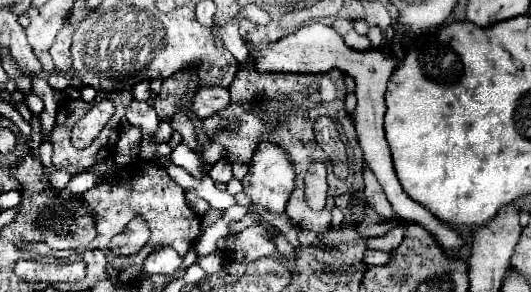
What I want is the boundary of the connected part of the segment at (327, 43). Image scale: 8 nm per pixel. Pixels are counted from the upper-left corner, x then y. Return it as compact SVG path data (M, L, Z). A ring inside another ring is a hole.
M312 23L312 25L304 25L300 27L296 33L270 43L266 47L266 55L258 55L256 57L256 69L258 71L278 71L278 73L326 73L328 65L352 75L356 79L356 97L358 97L358 107L352 113L354 119L354 127L356 127L356 135L358 135L358 143L364 151L364 159L366 165L374 171L378 183L382 185L390 205L394 207L394 211L398 213L398 217L402 221L410 221L410 223L418 223L424 225L432 235L436 235L438 243L446 249L446 251L458 251L462 247L462 239L456 231L448 229L440 219L436 219L428 209L420 207L420 203L412 201L400 187L400 181L394 173L392 167L392 155L384 137L384 127L382 127L382 119L386 113L386 103L384 103L384 93L386 93L386 83L388 77L392 75L394 67L396 67L396 59L394 57L386 57L382 51L356 51L350 49L344 39L328 25L322 23Z

